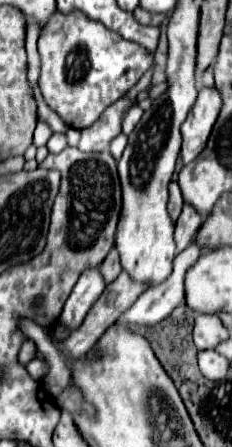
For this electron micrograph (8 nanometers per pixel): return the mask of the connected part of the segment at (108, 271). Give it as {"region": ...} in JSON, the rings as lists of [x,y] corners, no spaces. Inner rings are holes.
{"region":[[[113,246],[113,250],[107,254],[107,258],[105,258],[103,264],[99,266],[99,270],[101,270],[101,274],[103,274],[103,278],[105,278],[107,284],[113,282],[113,280],[119,276],[121,264],[119,264],[119,254],[117,254],[117,248],[115,248],[115,246]]]}

